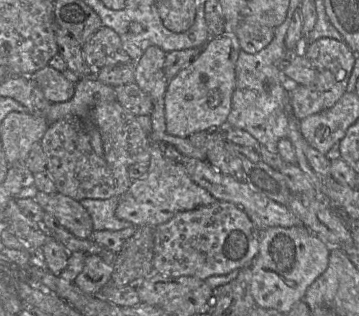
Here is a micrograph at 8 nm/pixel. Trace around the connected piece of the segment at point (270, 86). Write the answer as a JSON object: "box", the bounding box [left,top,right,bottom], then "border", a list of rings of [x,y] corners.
{"box":[227,18,291,153],"border":[[[291,18],[274,28],[273,40],[261,51],[249,54],[241,50],[236,62],[236,87],[232,95],[232,107],[227,118],[227,126],[240,129],[252,135],[257,142],[273,153],[277,152],[277,143],[287,138],[289,96],[283,88],[282,71],[284,63],[291,53],[284,40]]]}

